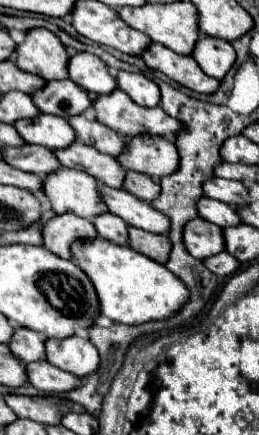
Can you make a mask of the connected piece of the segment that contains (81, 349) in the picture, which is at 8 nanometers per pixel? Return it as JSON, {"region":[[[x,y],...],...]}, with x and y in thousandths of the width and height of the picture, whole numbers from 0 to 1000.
{"region":[[[274,772],[251,782],[174,782],[181,832],[274,855],[297,869],[328,869],[375,855],[375,837],[390,837],[375,800],[313,772]]]}

